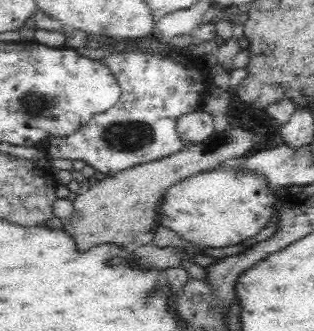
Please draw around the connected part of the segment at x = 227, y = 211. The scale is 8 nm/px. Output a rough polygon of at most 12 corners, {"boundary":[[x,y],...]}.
{"boundary":[[259,171],[165,191],[160,226],[201,249],[253,238],[279,200]]}

